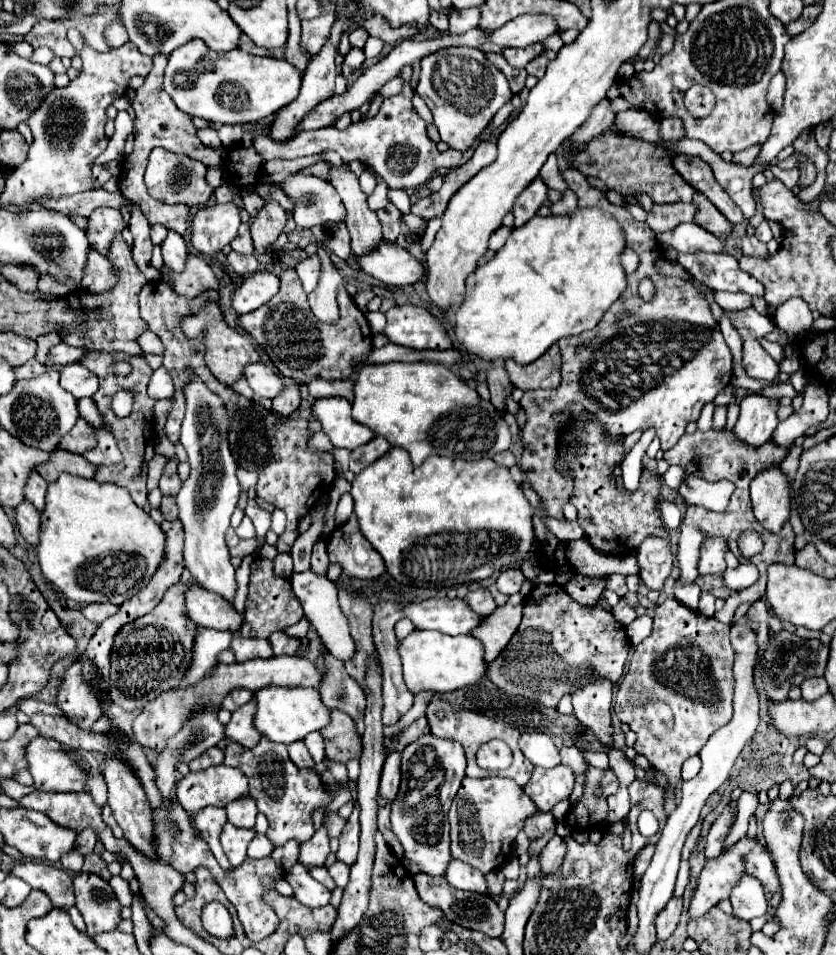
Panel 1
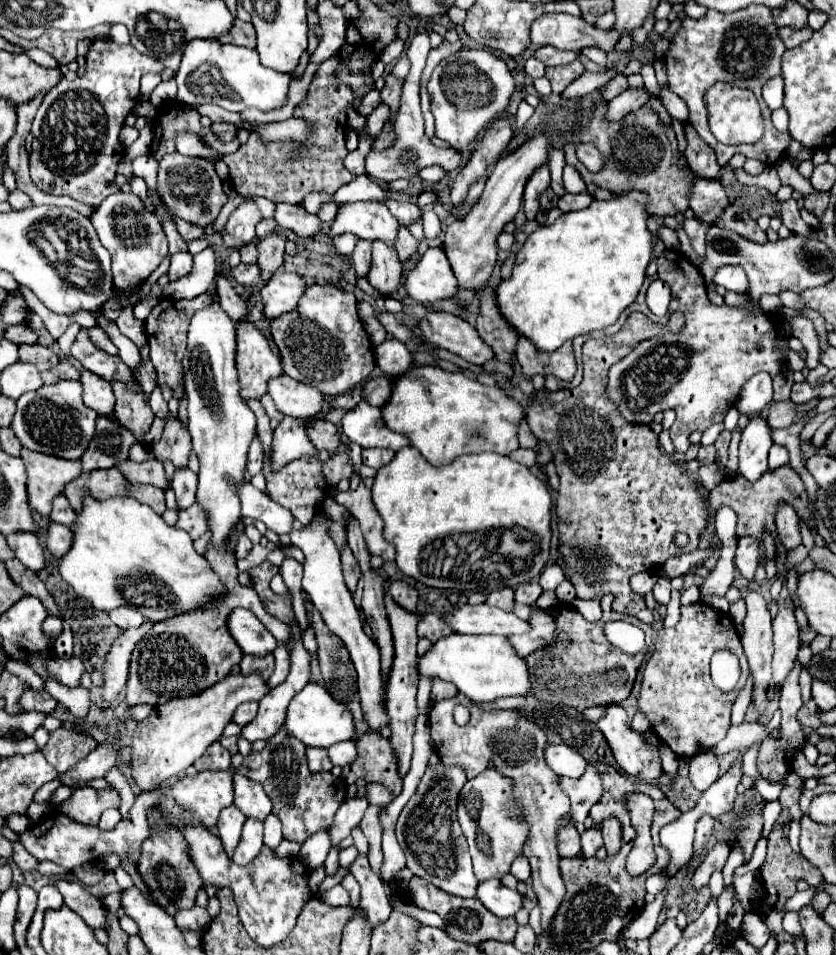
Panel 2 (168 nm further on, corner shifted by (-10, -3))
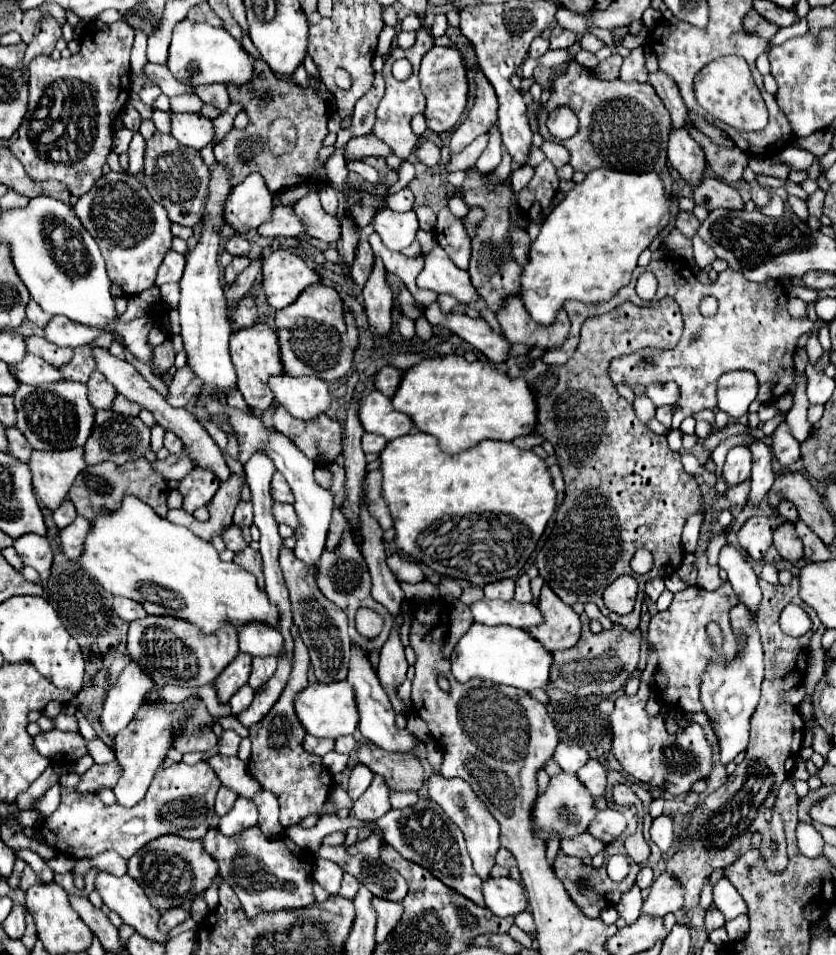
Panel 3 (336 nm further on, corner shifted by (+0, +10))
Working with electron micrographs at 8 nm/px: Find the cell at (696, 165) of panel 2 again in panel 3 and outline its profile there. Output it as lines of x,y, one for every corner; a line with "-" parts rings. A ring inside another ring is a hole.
657,70
657,72
649,74
649,82
657,90
663,104
667,106
667,110
671,114
671,120
673,120
673,128
683,128
685,120
689,116
687,116
687,108
683,104
683,98
679,94
679,88
675,86
675,80
665,78
665,74
661,70

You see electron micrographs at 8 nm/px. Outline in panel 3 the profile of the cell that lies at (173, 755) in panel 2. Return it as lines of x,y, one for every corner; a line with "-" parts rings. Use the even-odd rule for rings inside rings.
143,704
139,708
139,712
135,714
135,718
129,722
129,726
115,736
115,756
117,756
117,762
123,766
123,776
119,778
119,782
113,788
117,804
131,808
143,800
143,796
157,772
157,766
165,760
165,754
173,748
171,730
179,722
183,722
183,714
179,714
179,710
169,714
159,706

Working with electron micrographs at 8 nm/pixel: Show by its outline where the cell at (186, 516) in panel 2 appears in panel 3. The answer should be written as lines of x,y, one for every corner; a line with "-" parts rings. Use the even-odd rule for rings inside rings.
193,468
179,484
179,492
185,498
183,510
193,512
193,510
205,506
219,490
219,484
221,484
219,478
211,470

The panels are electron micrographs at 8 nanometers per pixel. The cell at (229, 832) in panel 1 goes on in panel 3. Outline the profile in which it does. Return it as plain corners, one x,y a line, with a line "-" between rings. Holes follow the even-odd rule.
237,798
235,806
219,820
219,830
225,836
235,836
251,826
257,826
257,806
249,798

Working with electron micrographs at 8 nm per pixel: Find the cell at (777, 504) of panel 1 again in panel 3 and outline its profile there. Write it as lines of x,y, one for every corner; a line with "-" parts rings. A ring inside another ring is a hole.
787,522
787,524
779,526
779,530
775,530
773,544
775,544
779,556
791,564
797,564
803,558
803,544
799,542
799,536
791,522

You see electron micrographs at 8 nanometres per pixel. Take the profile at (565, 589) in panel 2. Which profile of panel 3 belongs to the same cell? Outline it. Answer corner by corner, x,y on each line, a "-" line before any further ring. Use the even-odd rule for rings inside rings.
544,584
541,590
539,610
545,616
545,622
539,626
529,628
529,632
539,638
539,642
549,648
551,652
555,650
567,650
575,646
581,638
581,618
577,612
573,612
571,606
563,604
555,593

